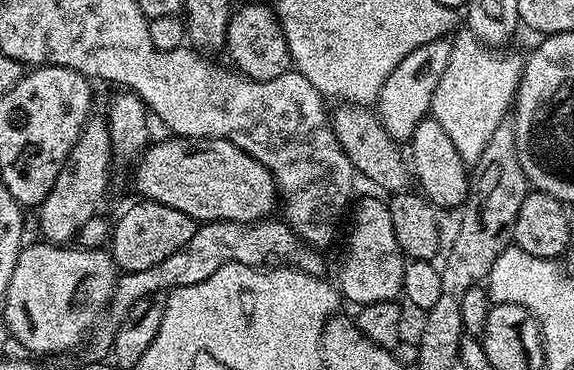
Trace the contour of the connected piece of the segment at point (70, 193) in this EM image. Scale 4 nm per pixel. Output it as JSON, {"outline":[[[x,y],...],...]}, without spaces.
{"outline":[[[93,115],[84,123],[74,150],[66,158],[50,194],[38,206],[40,212],[40,232],[49,244],[67,245],[80,235],[82,226],[90,222],[92,216],[101,211],[100,203],[104,200],[104,191],[108,188],[108,171],[113,171],[112,147],[107,119],[103,115]]]}

